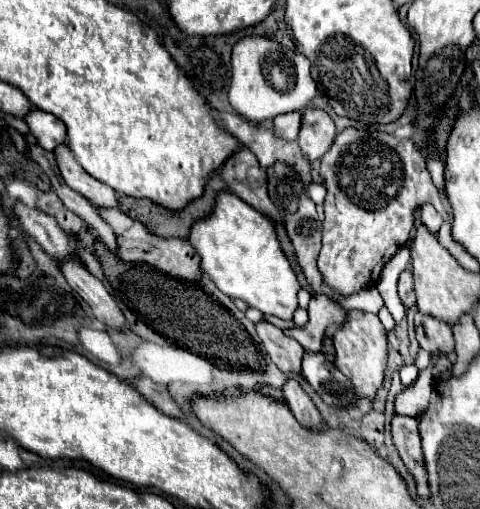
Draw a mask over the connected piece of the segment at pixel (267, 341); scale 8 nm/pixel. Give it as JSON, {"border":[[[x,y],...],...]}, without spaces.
{"border":[[[258,322],[256,332],[258,332],[258,338],[260,338],[262,346],[270,354],[272,362],[282,372],[300,374],[300,362],[302,362],[304,348],[296,340],[284,336],[284,332],[270,322]]]}

